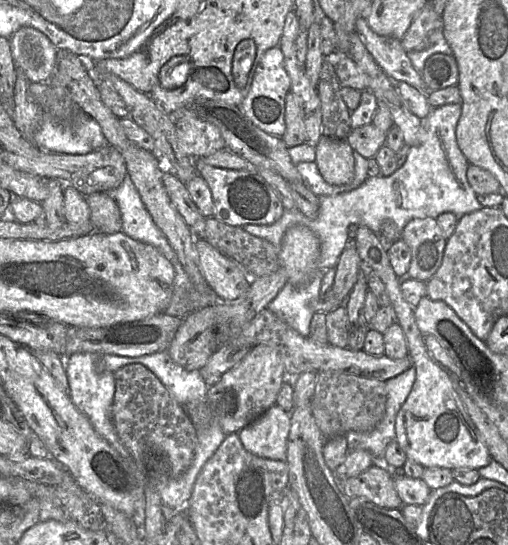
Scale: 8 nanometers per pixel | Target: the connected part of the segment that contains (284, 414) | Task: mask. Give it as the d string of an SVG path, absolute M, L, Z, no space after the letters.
M274 404L242 428L238 434L245 449L259 457L284 461L291 427L290 413Z

